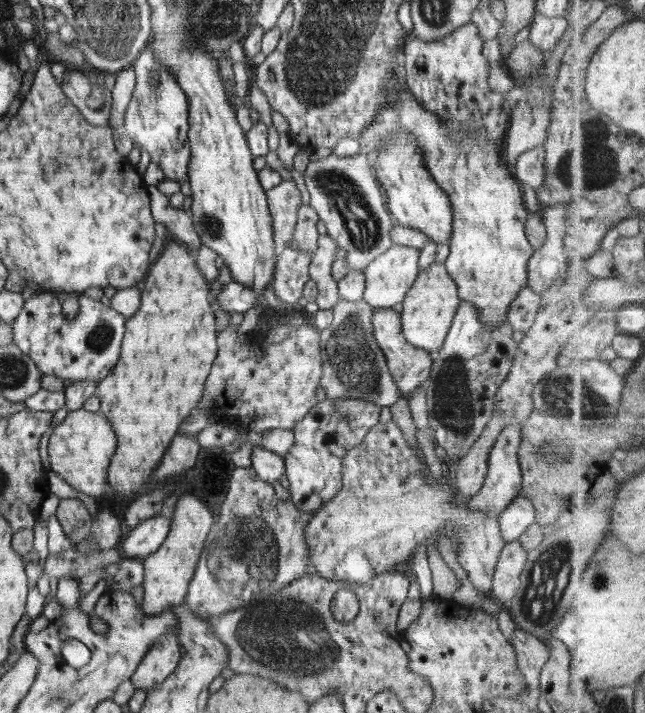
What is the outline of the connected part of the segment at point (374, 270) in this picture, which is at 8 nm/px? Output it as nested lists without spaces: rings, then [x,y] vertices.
[[[392,244],[386,252],[377,256],[365,269],[365,291],[363,300],[373,308],[390,308],[402,303],[421,271],[418,266],[418,248],[408,248],[402,244]]]

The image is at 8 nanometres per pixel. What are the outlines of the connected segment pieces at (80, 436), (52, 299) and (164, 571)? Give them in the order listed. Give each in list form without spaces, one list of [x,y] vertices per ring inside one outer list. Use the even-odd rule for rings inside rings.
[[[79,409],[68,413],[65,420],[62,420],[49,438],[48,455],[49,466],[52,472],[56,472],[72,488],[84,495],[99,498],[108,491],[108,467],[111,459],[117,450],[116,436],[110,428],[108,420],[98,412],[86,412]]]
[[[56,292],[32,295],[24,301],[22,311],[11,324],[13,344],[32,357],[44,375],[57,377],[67,383],[88,379],[99,384],[106,375],[111,374],[120,359],[120,342],[124,336],[126,318],[111,306],[83,294],[78,305],[80,314],[76,318],[64,318]]]
[[[182,496],[170,513],[171,530],[160,548],[142,561],[144,568],[143,614],[164,615],[172,606],[184,605],[190,580],[194,579],[197,562],[201,557],[206,539],[214,527],[216,517],[196,496]]]

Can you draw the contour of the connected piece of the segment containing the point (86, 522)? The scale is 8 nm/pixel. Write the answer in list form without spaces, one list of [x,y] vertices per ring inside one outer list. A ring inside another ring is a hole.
[[[78,498],[60,499],[55,516],[74,544],[80,543],[91,533],[92,515]]]

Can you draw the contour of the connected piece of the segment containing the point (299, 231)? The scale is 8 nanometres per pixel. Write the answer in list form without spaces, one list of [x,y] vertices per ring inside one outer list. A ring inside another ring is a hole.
[[[307,201],[300,204],[294,234],[290,240],[294,249],[300,249],[300,253],[310,251],[314,256],[316,247],[318,247],[317,222],[319,219],[316,210],[313,210]]]

